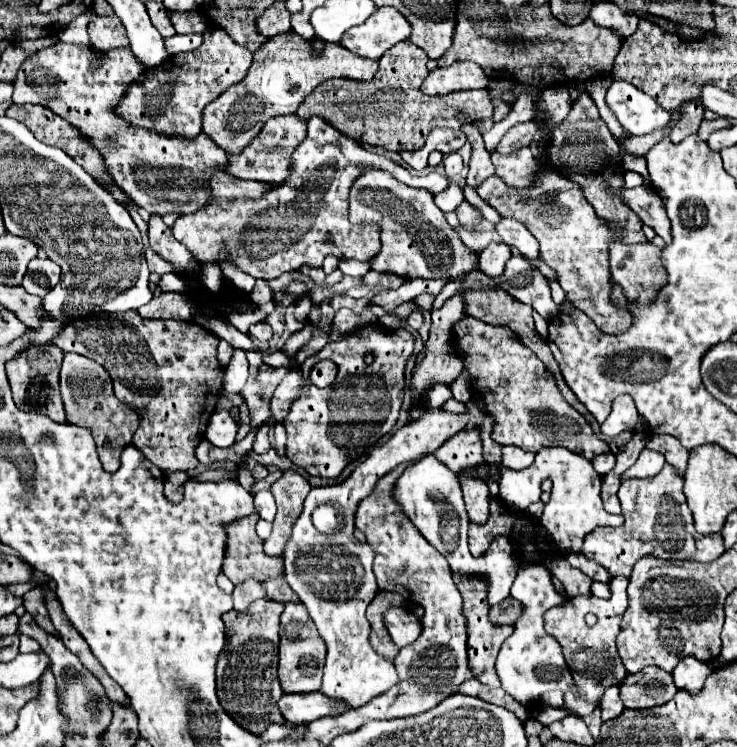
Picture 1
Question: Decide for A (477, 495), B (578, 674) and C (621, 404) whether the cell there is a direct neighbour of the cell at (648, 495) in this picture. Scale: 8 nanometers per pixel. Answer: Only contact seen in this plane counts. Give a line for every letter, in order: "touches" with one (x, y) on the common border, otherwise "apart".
A: apart
B: touches (620, 575)
C: apart

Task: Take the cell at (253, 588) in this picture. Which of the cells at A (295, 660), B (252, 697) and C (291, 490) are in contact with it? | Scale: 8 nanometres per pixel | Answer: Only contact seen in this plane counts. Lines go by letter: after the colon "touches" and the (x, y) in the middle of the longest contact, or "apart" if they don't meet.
A: apart
B: touches (248, 605)
C: apart

